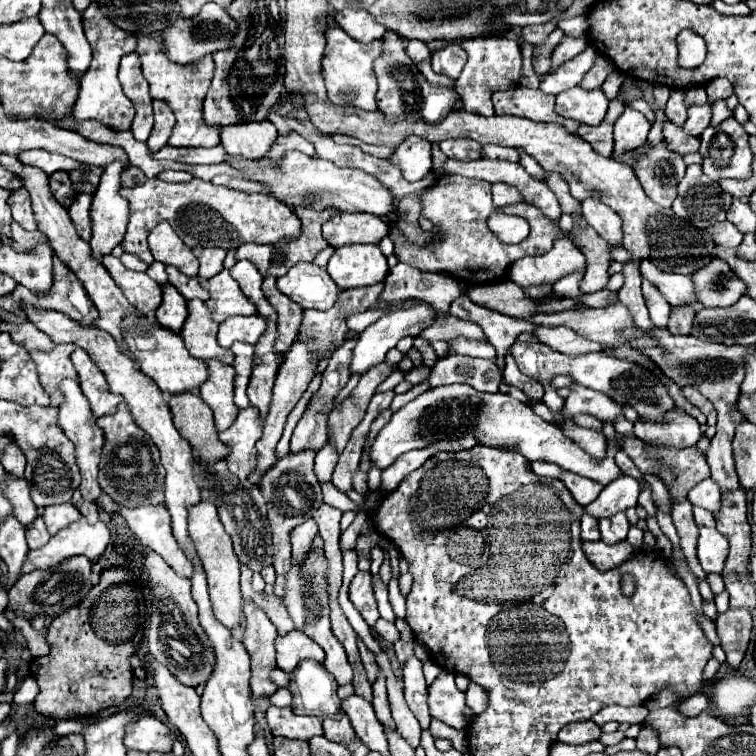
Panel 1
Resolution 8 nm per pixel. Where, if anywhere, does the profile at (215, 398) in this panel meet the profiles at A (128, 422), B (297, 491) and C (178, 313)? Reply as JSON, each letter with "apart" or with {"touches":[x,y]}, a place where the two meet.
{"A":"apart","B":"apart","C":"apart"}

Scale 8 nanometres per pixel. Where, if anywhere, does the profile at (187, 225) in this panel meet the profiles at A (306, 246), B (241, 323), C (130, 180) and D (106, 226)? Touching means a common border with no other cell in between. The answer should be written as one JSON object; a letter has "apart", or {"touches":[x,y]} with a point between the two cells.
{"A":{"touches":[282,237]},"B":"apart","C":{"touches":[134,185]},"D":{"touches":[129,213]}}

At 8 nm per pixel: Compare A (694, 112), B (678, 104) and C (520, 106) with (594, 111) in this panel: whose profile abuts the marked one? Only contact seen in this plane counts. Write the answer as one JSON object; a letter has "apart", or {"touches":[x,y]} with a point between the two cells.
{"A":"apart","B":"apart","C":{"touches":[562,115]}}

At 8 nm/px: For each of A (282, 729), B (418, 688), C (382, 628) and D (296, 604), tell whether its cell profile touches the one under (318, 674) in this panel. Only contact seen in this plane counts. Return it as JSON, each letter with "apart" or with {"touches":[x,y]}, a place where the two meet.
{"A":{"touches":[305,714]},"B":"apart","C":"apart","D":{"touches":[330,673]}}

